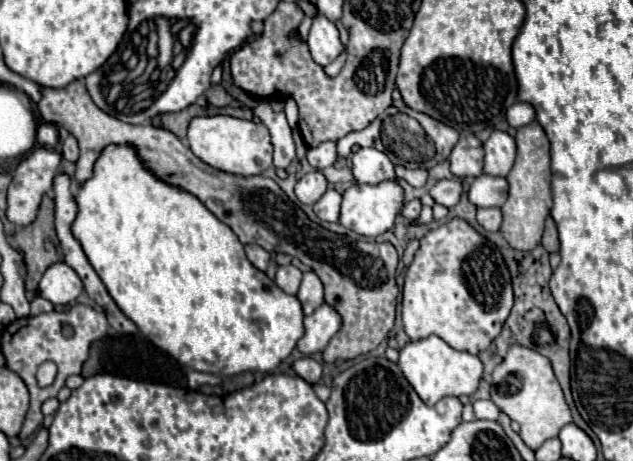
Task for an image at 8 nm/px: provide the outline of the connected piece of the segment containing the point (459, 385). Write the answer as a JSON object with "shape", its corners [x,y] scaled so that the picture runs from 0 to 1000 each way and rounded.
{"shape":[[[676,729],[660,742],[645,742],[632,759],[629,794],[641,824],[651,833],[657,855],[667,863],[670,876],[686,881],[701,859],[742,859],[755,846],[758,820],[761,820],[761,785],[755,772],[742,764],[724,764],[711,755],[698,733]]]}

